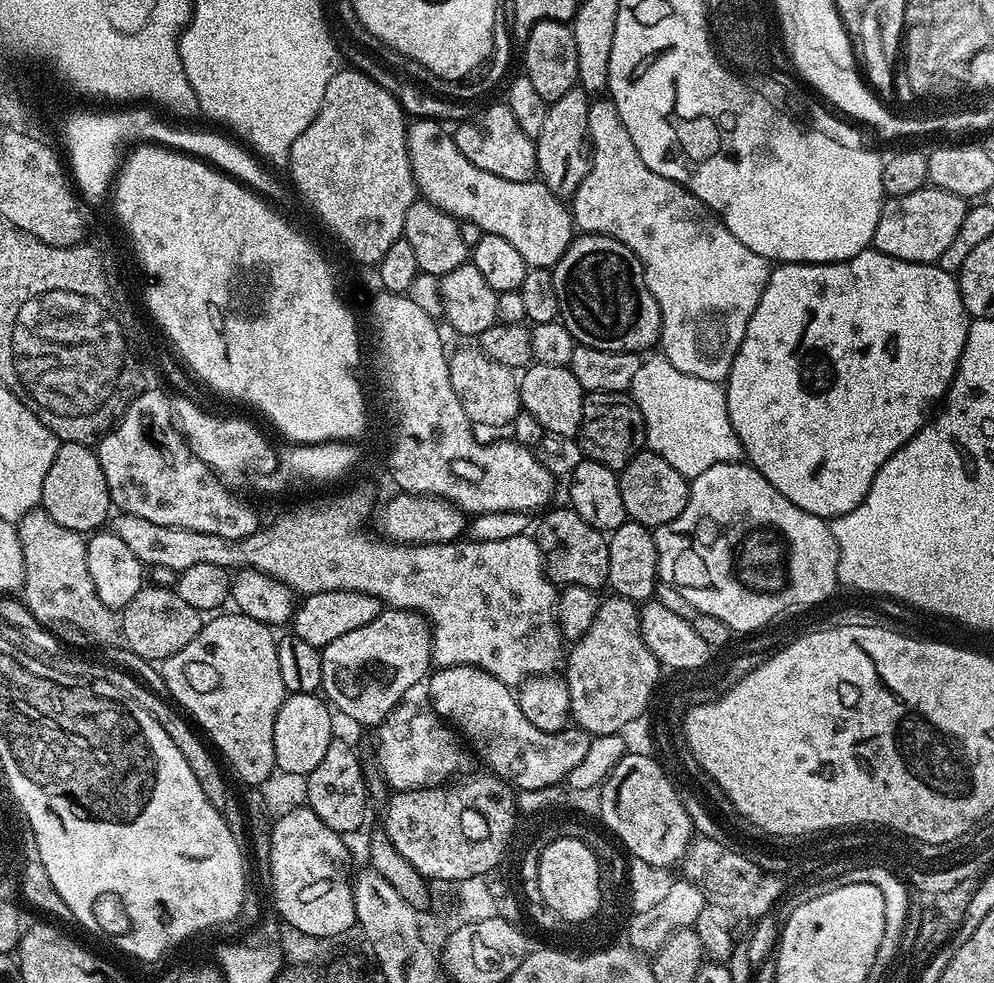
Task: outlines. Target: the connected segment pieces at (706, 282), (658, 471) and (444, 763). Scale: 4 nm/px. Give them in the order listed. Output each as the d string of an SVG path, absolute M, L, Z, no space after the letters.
M611 99L591 101L588 134L592 141L592 168L570 200L575 227L584 234L612 236L626 245L644 265L646 286L650 294L654 294L660 311L658 348L670 366L678 366L682 374L706 378L706 382L727 381L730 366L734 366L738 346L742 346L742 338L746 336L746 326L750 326L750 318L754 310L758 310L773 265L762 254L754 254L750 246L742 246L720 217L694 193L687 192L670 178L662 178L662 174L654 174L654 170L642 162Z
M642 450L626 467L619 469L618 479L622 506L626 506L628 519L642 526L653 530L661 528L666 522L674 522L674 518L686 510L689 477L678 474L678 470L674 470L674 466L657 452Z
M395 708L375 732L375 767L389 789L409 792L415 788L440 786L443 780L451 781L465 771L464 752L456 745L457 733L431 710Z

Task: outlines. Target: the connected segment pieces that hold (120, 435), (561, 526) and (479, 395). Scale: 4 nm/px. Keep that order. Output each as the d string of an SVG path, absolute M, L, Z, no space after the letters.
M157 387L134 398L115 427L99 437L98 455L102 474L106 474L106 486L110 486L113 505L121 513L129 512L138 518L146 518L146 522L158 522L158 526L189 528L202 534L218 534L227 540L255 536L261 527L255 510L242 497L235 496L233 489L217 479L212 469L191 452L173 419L170 399L161 392Z
M571 506L555 508L545 511L539 517L541 518L540 529L534 532L534 539L540 545L540 553L544 559L544 568L548 572L548 577L557 586L586 586L593 590L603 589L608 583L610 570L608 536L594 526L590 526L590 522L583 520Z
M479 346L460 348L448 358L450 370L450 386L454 386L454 394L458 394L458 402L462 402L462 410L466 410L468 419L473 425L484 428L500 428L511 425L512 419L521 412L520 386L515 371L502 362L494 362Z

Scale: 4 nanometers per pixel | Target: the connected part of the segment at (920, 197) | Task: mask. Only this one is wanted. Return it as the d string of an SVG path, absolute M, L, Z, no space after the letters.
M931 186L914 190L914 194L885 199L872 244L875 251L890 254L899 260L935 264L939 261L942 250L950 246L954 234L958 234L962 218L966 218L969 207L969 201L965 197Z

